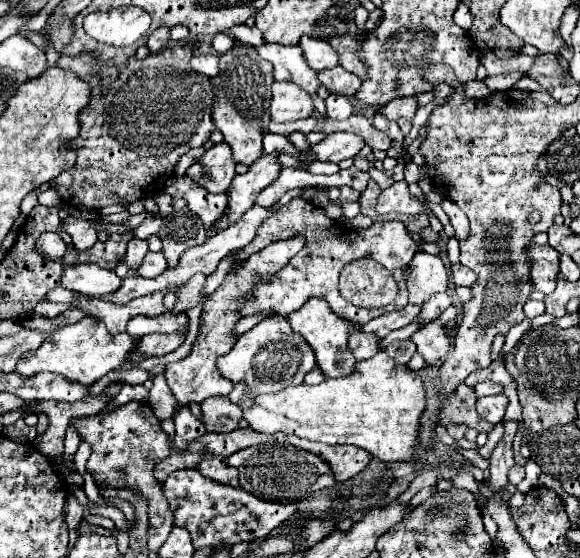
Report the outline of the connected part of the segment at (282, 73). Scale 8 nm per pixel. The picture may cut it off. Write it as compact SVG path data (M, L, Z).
M266 43L262 47L256 47L256 51L274 65L276 81L292 81L298 87L302 87L312 97L316 111L324 115L324 101L320 101L316 93L320 87L316 71L312 71L304 63L304 59L300 57L300 47L284 47L276 43Z

